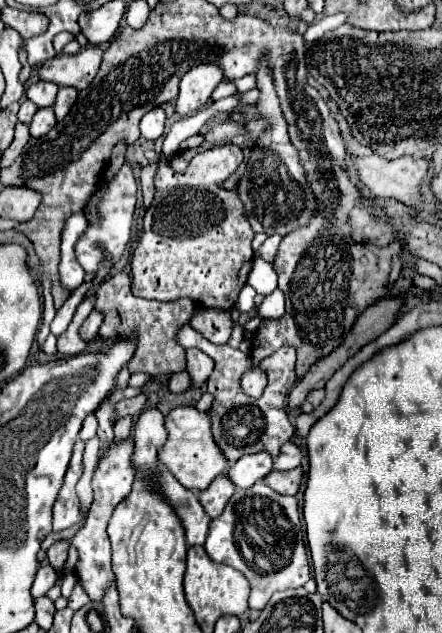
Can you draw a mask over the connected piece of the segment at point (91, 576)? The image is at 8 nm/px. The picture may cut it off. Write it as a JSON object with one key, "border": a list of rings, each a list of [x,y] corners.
{"border":[[[129,438],[125,442],[119,442],[117,446],[111,446],[109,452],[105,454],[105,458],[99,460],[99,466],[93,476],[95,500],[89,508],[85,526],[75,534],[75,538],[71,542],[79,550],[79,562],[77,562],[75,574],[81,578],[85,592],[95,602],[99,602],[101,594],[105,594],[105,584],[109,584],[109,580],[115,578],[111,572],[111,544],[109,544],[109,536],[107,536],[107,522],[109,522],[115,506],[127,496],[127,492],[131,490],[131,484],[135,480],[135,468],[131,464],[131,454],[133,454],[133,440]]]}

